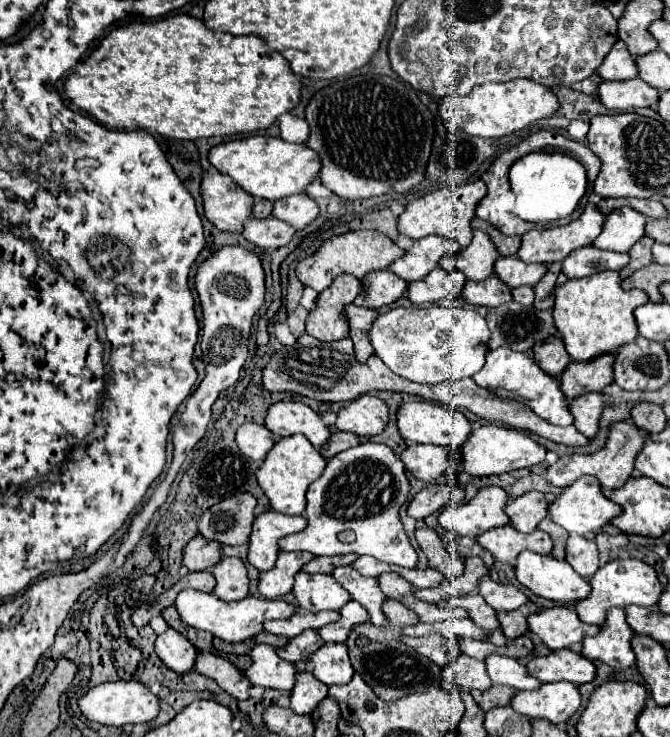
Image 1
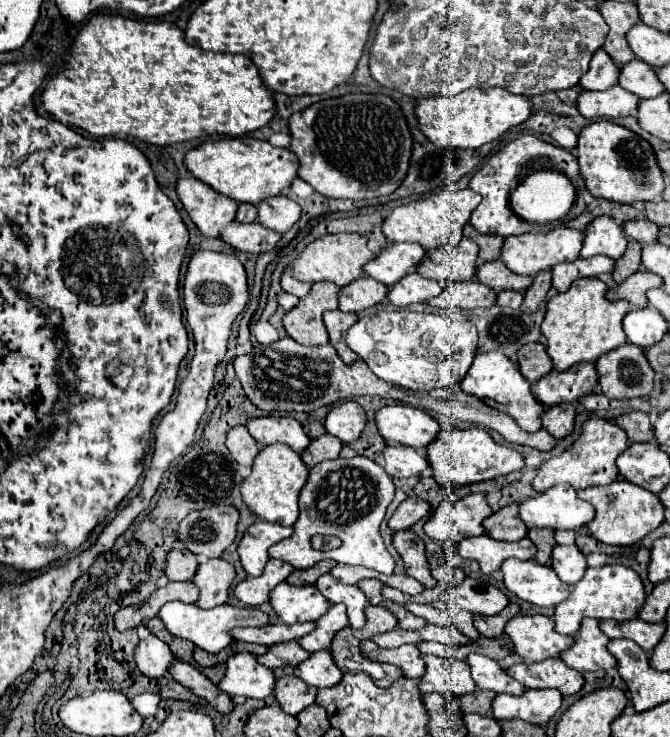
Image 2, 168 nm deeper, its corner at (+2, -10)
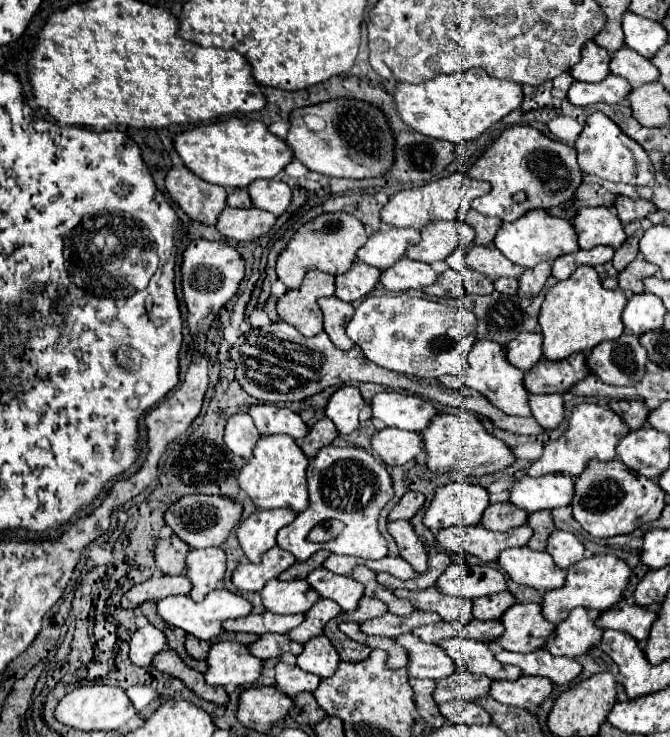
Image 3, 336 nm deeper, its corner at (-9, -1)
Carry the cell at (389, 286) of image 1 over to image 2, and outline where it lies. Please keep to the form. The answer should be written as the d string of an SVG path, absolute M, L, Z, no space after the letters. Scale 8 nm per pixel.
M365 275L365 277L355 279L353 283L339 289L339 297L337 297L339 299L339 309L349 311L349 313L369 309L369 307L377 305L379 301L383 301L387 291L389 289L383 283Z

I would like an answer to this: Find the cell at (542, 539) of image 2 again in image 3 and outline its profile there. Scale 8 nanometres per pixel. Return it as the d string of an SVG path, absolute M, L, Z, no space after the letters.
M548 510L530 514L530 516L528 516L528 524L530 524L532 530L534 530L534 536L532 536L532 540L528 542L528 546L530 546L532 550L540 550L540 552L546 550L548 538L550 538L550 534L556 530L554 520L552 520L552 514L550 514Z

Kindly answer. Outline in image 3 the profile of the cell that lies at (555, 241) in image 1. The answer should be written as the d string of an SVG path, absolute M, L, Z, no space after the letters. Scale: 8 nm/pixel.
M532 210L532 214L524 214L524 218L518 218L516 222L504 222L494 238L494 246L514 264L520 264L524 268L532 268L538 262L544 260L556 260L562 254L578 252L578 234L574 230L574 224L562 218L550 216L546 210Z

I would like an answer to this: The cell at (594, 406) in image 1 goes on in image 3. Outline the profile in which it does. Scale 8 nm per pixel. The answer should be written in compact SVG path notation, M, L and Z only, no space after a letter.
M546 394L546 396L532 396L530 398L532 416L544 428L558 428L564 422L564 402L560 394Z

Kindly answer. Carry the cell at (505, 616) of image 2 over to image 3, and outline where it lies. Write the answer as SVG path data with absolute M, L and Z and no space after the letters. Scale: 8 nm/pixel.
M508 590L506 592L500 592L500 594L494 594L494 596L484 596L484 598L476 598L474 600L474 618L478 620L500 620L502 614L512 606L516 604L516 598L514 594L510 594Z

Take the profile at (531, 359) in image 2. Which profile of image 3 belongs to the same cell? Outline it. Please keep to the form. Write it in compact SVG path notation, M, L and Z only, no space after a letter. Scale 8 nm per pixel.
M520 334L516 342L508 346L508 360L516 362L516 366L528 372L542 358L542 336L540 334Z

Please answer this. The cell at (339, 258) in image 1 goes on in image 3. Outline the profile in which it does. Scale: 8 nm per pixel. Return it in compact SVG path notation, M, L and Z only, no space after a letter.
M336 212L336 214L322 214L314 218L312 222L304 224L294 238L288 242L286 250L278 256L276 262L276 272L278 278L288 286L288 288L298 288L306 276L308 270L322 270L326 274L346 274L354 262L356 262L356 252L368 242L368 234L364 230L364 224L346 214L346 212Z

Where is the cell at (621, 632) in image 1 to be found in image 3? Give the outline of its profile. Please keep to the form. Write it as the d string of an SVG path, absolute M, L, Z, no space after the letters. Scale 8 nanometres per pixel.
M576 608L568 616L568 620L556 626L556 634L548 638L548 650L554 656L582 656L592 648L600 646L604 630L596 626L596 620L590 616L586 608Z

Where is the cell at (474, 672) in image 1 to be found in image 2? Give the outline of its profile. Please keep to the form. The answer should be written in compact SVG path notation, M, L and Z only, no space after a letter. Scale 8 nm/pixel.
M421 655L425 661L425 675L421 677L421 693L441 693L441 695L463 695L475 691L471 671L467 661L443 659L435 655Z

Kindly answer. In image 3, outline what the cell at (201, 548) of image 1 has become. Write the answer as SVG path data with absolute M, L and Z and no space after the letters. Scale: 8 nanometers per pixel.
M178 536L162 538L156 546L156 564L164 574L184 574L190 546Z

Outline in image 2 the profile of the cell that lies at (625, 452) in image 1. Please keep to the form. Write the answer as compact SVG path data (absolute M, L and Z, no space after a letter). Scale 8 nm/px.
M597 417L587 419L581 425L579 439L569 449L565 449L559 457L551 457L549 461L543 461L531 485L535 491L545 491L557 483L569 483L577 491L591 485L609 485L619 475L615 459L627 449L627 445L629 445L627 433L621 427L617 427L611 419L597 419Z

